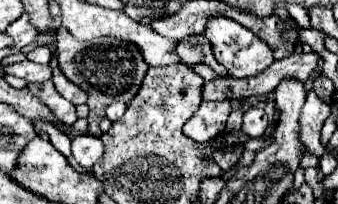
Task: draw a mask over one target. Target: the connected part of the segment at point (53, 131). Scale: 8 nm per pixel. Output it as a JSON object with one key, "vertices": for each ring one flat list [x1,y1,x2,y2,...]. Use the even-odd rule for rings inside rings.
{"vertices":[[34,121,34,127,36,129,40,129,40,131,44,131,48,137,50,137,50,141,52,141,52,145,70,161,70,165,76,169,76,171,84,171,76,161,72,161,72,153,70,153,70,137,66,135,66,133,62,133,60,129,56,129,54,125,48,125,46,121]]}

